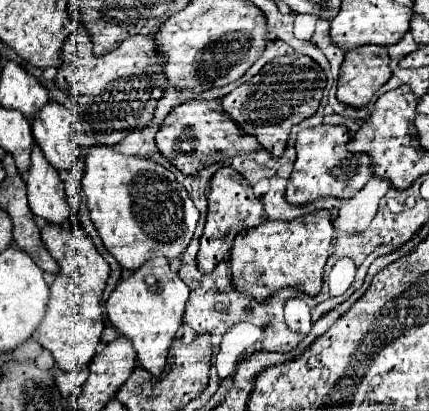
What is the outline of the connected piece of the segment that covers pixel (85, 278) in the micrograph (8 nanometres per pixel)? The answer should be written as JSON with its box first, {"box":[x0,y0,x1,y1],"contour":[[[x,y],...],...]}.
{"box":[37,223,109,371],"contour":[[[45,223],[41,229],[41,239],[57,261],[59,273],[55,273],[49,287],[51,295],[47,311],[37,327],[37,341],[41,347],[51,351],[55,363],[63,371],[87,369],[91,357],[97,353],[97,343],[103,331],[105,317],[101,309],[101,295],[109,277],[109,263],[99,255],[91,237],[81,227]]]}

